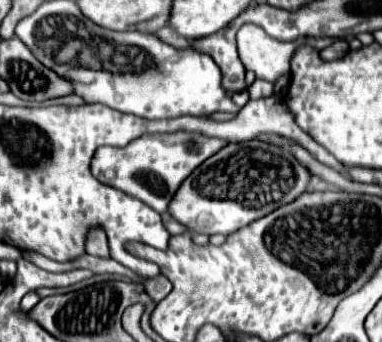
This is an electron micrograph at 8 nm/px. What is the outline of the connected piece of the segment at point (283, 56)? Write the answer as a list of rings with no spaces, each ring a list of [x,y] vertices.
[[[244,24],[238,30],[238,52],[240,60],[246,70],[254,72],[256,78],[276,82],[278,78],[290,72],[290,62],[302,44],[310,44],[316,50],[326,48],[332,40],[294,40],[294,42],[280,42],[272,40],[264,30],[256,28],[254,24]]]

